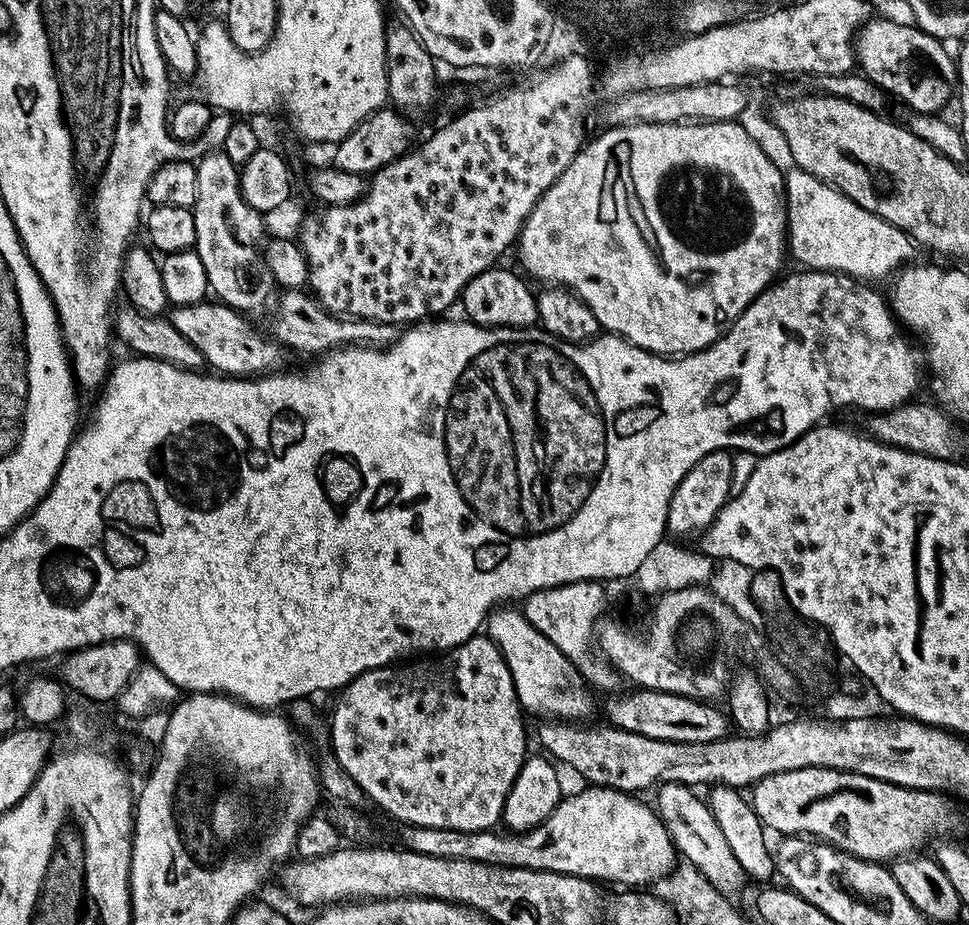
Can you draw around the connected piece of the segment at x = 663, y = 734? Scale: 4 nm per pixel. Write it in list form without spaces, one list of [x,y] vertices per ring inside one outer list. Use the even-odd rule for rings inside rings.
[[[634,690],[630,696],[612,696],[604,704],[608,715],[607,723],[613,728],[621,728],[646,738],[682,742],[683,744],[705,744],[718,742],[729,735],[730,720],[723,711],[719,712],[713,703],[690,700],[685,696],[669,692],[649,692]]]

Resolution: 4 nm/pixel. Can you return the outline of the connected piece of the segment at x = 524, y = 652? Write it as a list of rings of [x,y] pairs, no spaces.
[[[497,607],[486,621],[486,635],[500,648],[512,675],[518,702],[529,717],[544,716],[540,718],[548,722],[587,721],[584,719],[592,712],[593,693],[581,676],[580,669],[570,663],[566,654],[562,654],[550,638],[530,626],[519,607]]]

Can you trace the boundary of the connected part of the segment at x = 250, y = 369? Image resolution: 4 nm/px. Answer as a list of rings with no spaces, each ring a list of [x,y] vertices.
[[[204,300],[199,304],[175,307],[170,319],[174,328],[198,347],[205,363],[210,368],[212,366],[213,371],[234,378],[252,378],[273,373],[283,367],[283,351],[273,339],[264,338],[239,311],[221,302],[209,302]]]

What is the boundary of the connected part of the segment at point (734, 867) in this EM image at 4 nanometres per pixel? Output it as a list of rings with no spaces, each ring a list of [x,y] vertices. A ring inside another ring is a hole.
[[[668,783],[661,784],[657,789],[658,798],[654,801],[657,816],[667,828],[672,844],[677,853],[685,860],[696,866],[699,873],[709,882],[719,896],[729,901],[736,901],[742,890],[742,884],[747,883],[747,876],[739,866],[738,860],[731,853],[722,830],[715,822],[713,812],[707,803],[693,793],[689,785]]]

